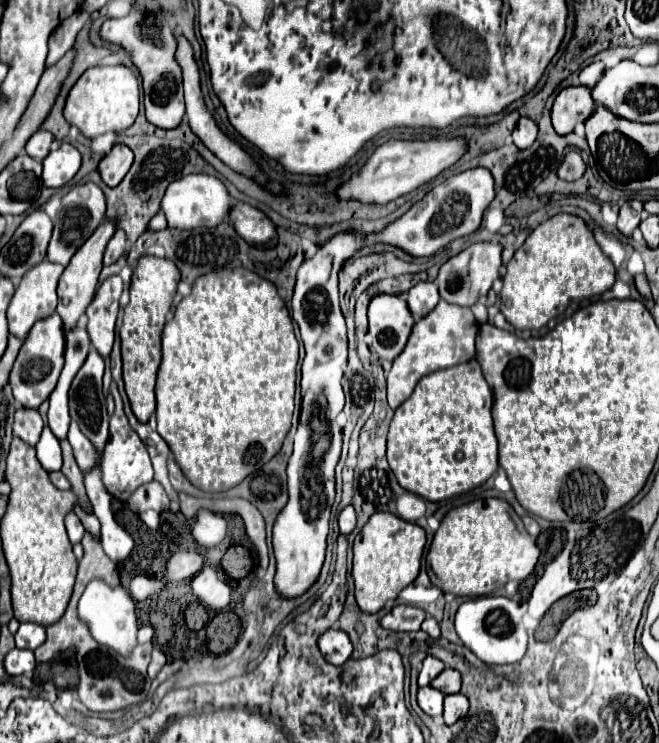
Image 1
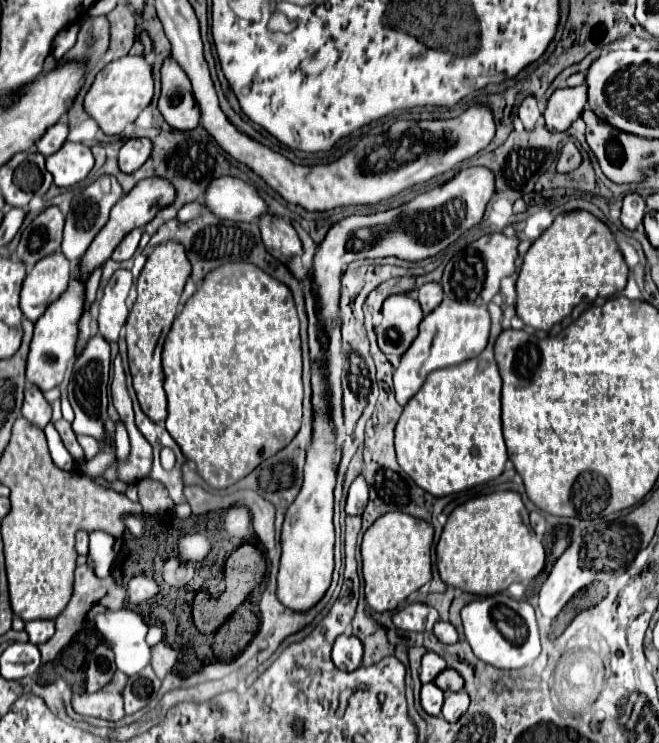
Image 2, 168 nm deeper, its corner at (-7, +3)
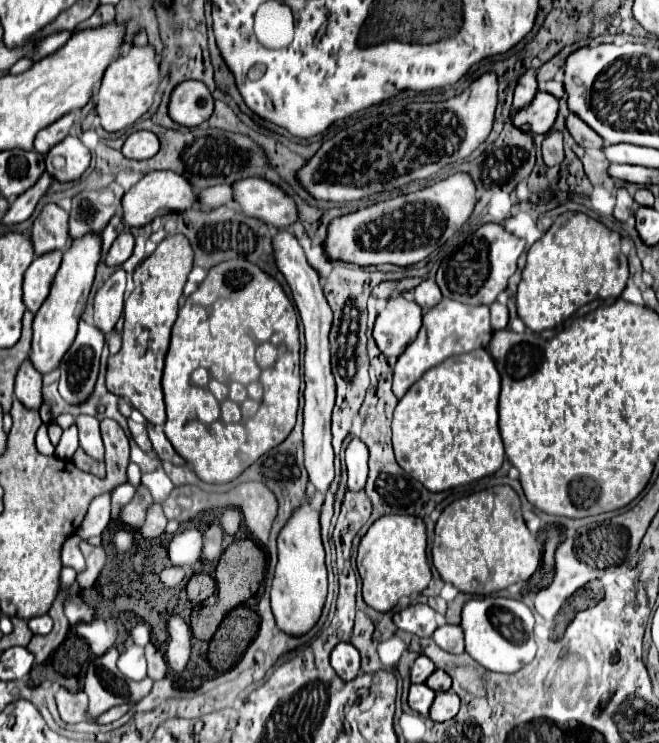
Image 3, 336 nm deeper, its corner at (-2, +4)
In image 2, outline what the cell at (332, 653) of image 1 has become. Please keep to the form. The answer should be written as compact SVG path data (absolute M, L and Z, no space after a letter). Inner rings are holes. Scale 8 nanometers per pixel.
M340 635L332 647L332 661L342 671L354 671L362 661L362 643L354 635Z

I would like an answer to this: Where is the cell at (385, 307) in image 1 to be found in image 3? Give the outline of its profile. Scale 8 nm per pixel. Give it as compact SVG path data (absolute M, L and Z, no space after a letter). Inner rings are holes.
M393 296L375 320L373 338L387 358L397 358L417 338L419 328L421 308L403 296Z

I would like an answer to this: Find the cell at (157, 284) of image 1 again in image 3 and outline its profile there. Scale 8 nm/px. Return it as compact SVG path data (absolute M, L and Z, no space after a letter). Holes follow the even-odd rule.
M183 234L167 236L159 242L157 250L147 256L133 272L135 290L125 302L125 326L123 326L123 348L119 354L109 356L105 386L119 398L127 398L149 424L165 424L165 404L161 392L161 372L165 354L169 348L171 326L177 320L179 298L187 282L187 274L193 266L191 244Z

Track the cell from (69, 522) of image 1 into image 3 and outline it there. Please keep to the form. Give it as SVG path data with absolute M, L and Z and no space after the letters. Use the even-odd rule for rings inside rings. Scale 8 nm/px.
M73 534L71 538L67 538L67 542L63 544L63 550L61 550L63 566L73 568L77 574L85 570L85 560L83 560L83 554L79 552L79 546L77 546L79 542L81 542L81 538Z

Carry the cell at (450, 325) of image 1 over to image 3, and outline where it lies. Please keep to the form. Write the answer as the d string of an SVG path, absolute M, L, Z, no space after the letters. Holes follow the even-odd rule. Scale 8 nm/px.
M443 297L431 312L423 316L423 326L417 334L417 338L405 348L405 352L399 356L395 364L393 374L393 392L397 398L403 398L407 388L417 382L429 368L441 364L445 358L455 354L465 354L477 348L485 348L493 336L491 324L489 324L489 306L471 306L471 304L459 304L457 300L447 300Z

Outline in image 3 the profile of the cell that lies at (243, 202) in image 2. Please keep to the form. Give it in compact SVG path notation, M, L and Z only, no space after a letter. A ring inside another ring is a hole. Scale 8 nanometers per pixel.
M245 178L233 184L235 202L245 216L261 218L277 228L297 222L297 204L279 186L265 178Z

